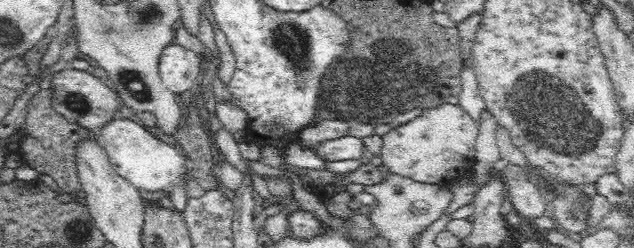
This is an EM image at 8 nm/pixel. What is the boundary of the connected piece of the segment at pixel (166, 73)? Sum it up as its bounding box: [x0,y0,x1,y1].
[158,42,202,94]

